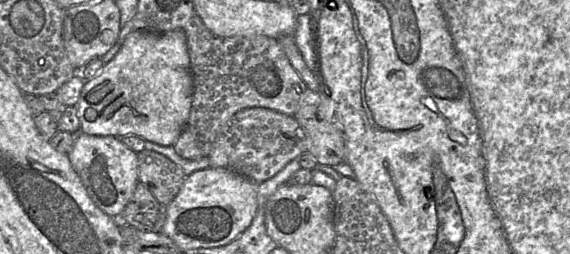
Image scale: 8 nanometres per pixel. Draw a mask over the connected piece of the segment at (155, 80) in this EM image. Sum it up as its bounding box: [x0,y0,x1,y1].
[78,32,193,146]

